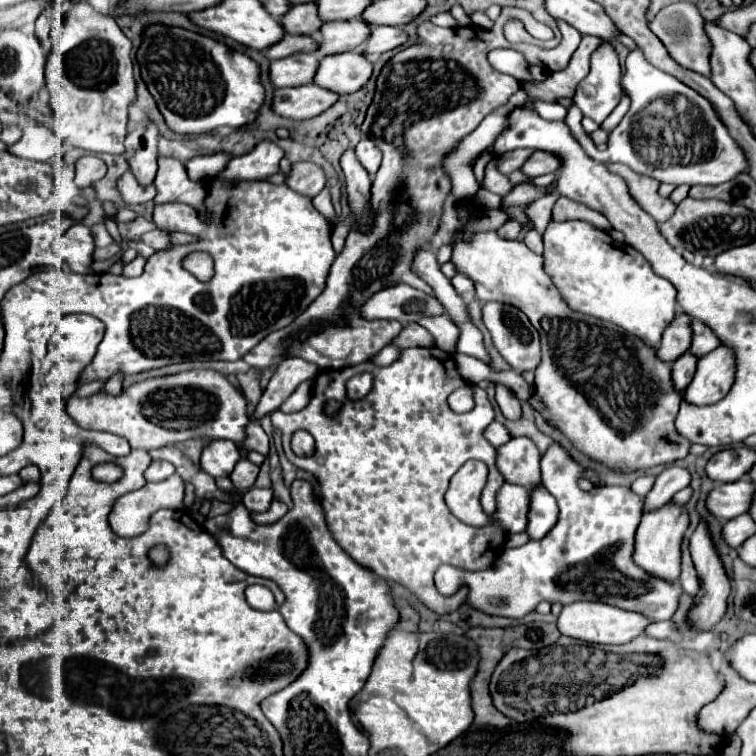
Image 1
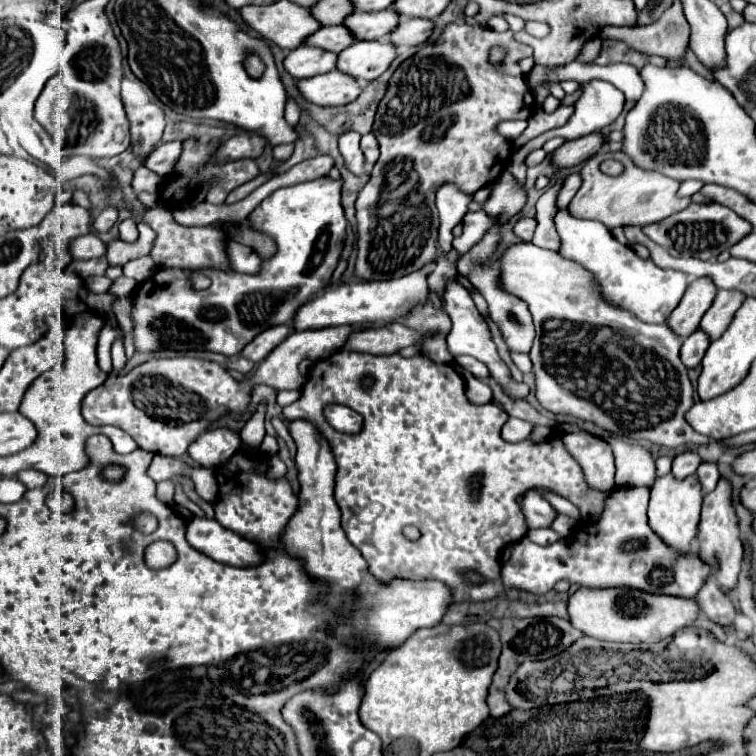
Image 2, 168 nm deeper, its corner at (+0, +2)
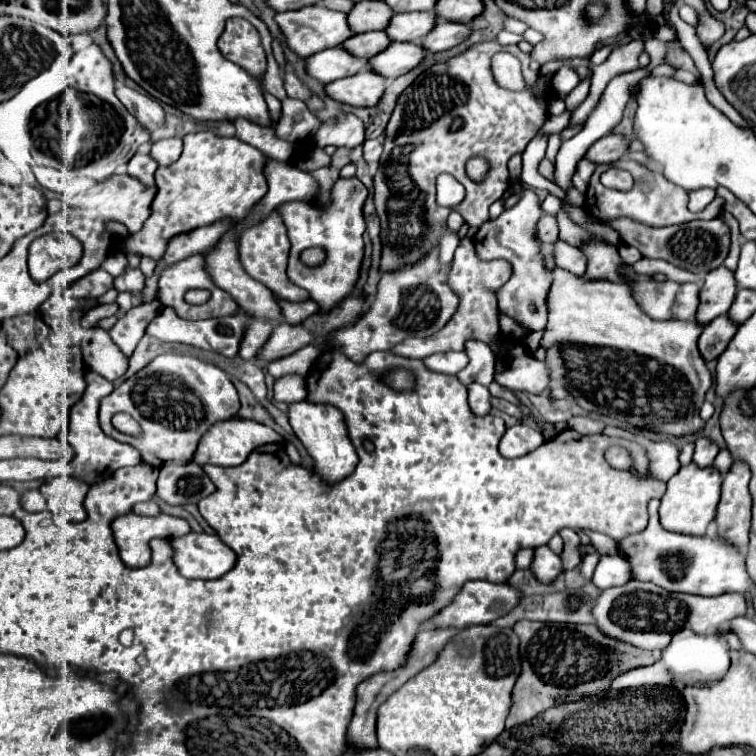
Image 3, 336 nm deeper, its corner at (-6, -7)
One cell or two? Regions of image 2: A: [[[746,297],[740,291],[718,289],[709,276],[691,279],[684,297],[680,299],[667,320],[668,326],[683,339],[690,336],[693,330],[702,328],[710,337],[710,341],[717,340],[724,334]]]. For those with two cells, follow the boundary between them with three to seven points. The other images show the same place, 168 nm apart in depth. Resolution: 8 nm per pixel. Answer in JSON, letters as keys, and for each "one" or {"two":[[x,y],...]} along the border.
{"A":{"two":[[719,289],[712,303],[701,317],[698,324],[699,327]]}}

